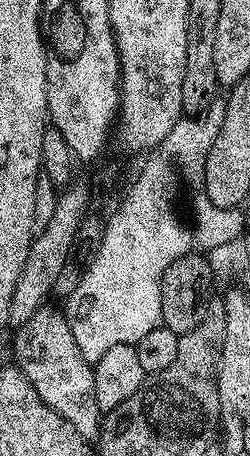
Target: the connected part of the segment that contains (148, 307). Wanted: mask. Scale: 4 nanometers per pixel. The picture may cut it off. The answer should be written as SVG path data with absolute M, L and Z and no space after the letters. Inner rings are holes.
M221 101L213 102L207 111L197 117L182 117L163 137L159 149L150 152L153 161L149 170L145 172L145 178L137 187L133 188L129 199L124 199L116 204L117 212L107 219L105 224L105 235L98 244L97 250L89 260L82 273L79 285L75 286L75 291L64 300L63 310L69 319L71 333L75 333L75 345L83 353L83 357L90 365L99 361L111 345L121 345L123 343L137 344L145 334L151 329L162 326L161 321L161 278L171 265L179 257L190 254L197 243L197 235L181 220L179 205L169 195L168 164L178 163L185 169L186 174L191 178L200 178L204 173L204 161L211 149L212 142L215 141L216 134L219 133L220 123L223 121L225 104Z

